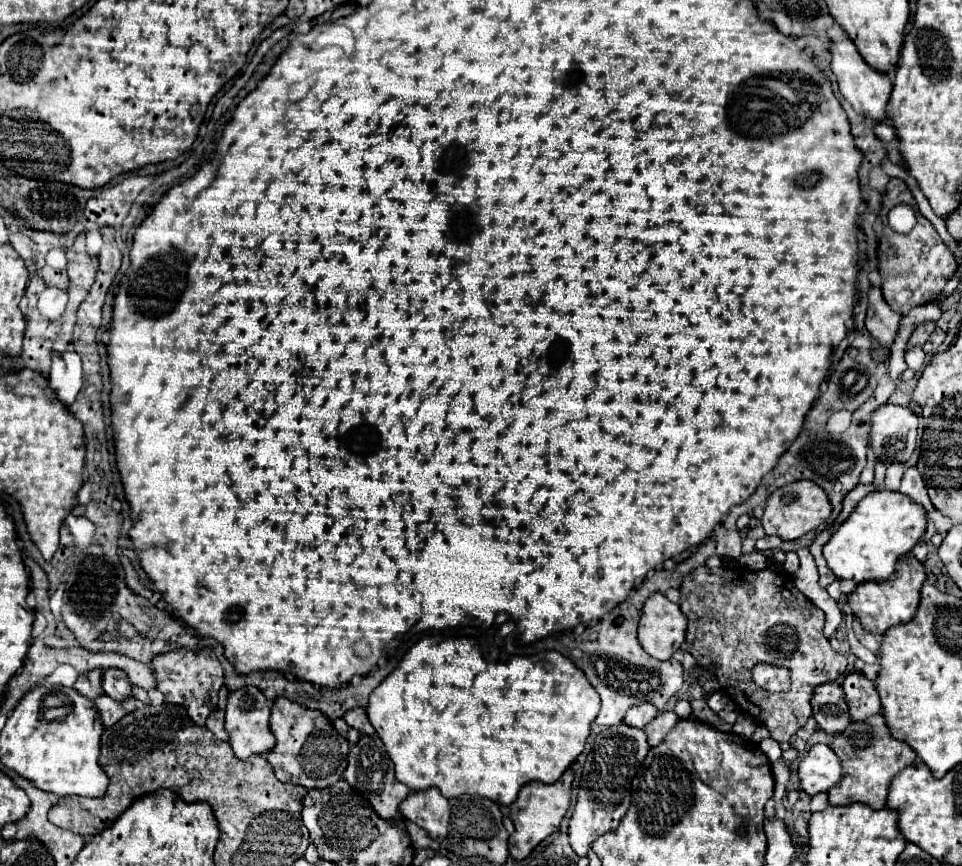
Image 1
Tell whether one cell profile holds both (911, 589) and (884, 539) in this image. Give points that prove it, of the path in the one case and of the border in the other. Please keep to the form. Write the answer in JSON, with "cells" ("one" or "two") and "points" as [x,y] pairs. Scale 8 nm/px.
{"cells":"two","points":[[858,583],[888,580],[893,575],[894,569],[896,568],[897,560],[901,556],[911,553]]}

